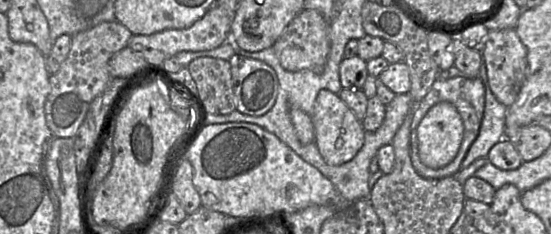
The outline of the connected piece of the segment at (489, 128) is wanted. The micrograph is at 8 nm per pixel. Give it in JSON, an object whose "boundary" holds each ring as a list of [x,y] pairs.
{"boundary":[[[482,58],[478,76],[485,88],[485,107],[478,135],[467,151],[460,169],[468,167],[480,157],[487,157],[490,149],[505,136],[507,107],[499,102],[491,91],[486,65]]]}

